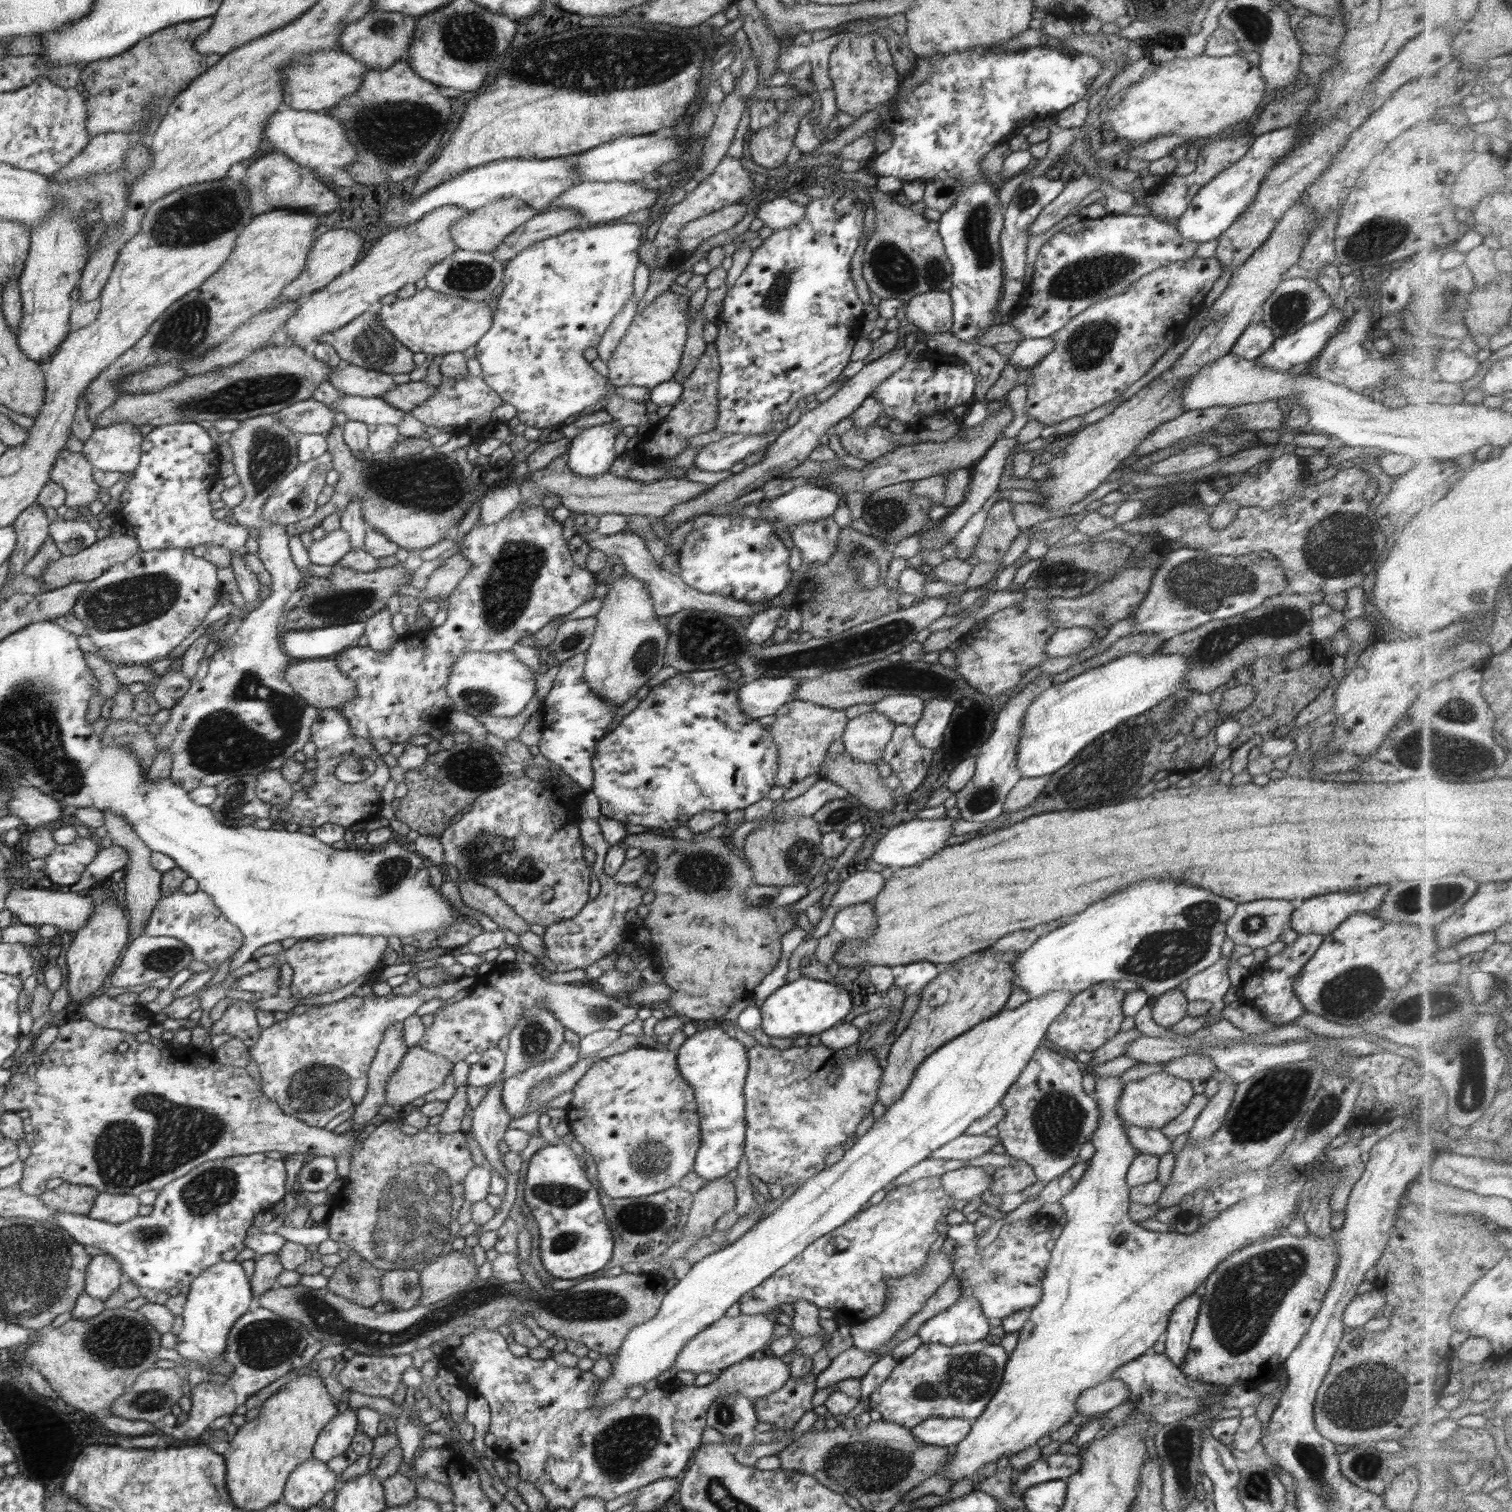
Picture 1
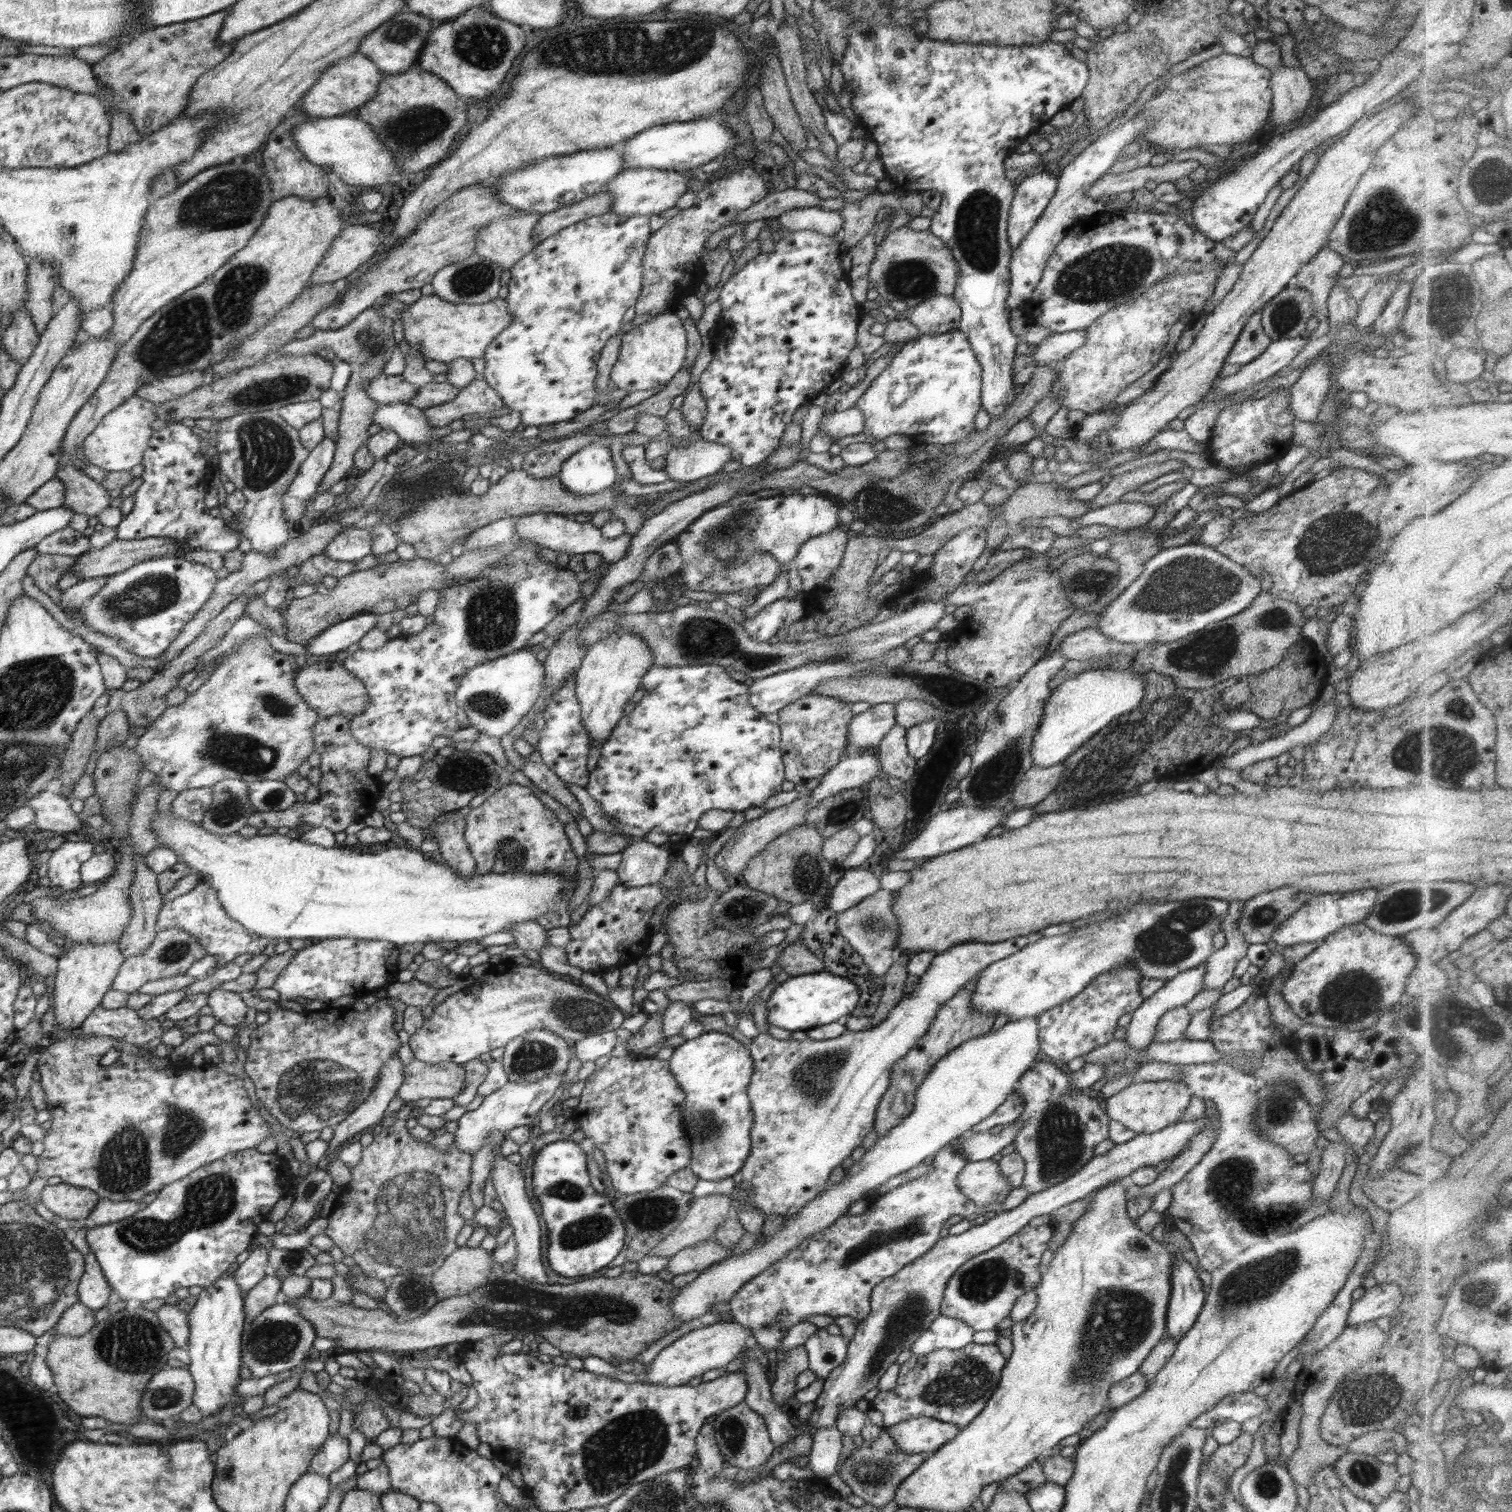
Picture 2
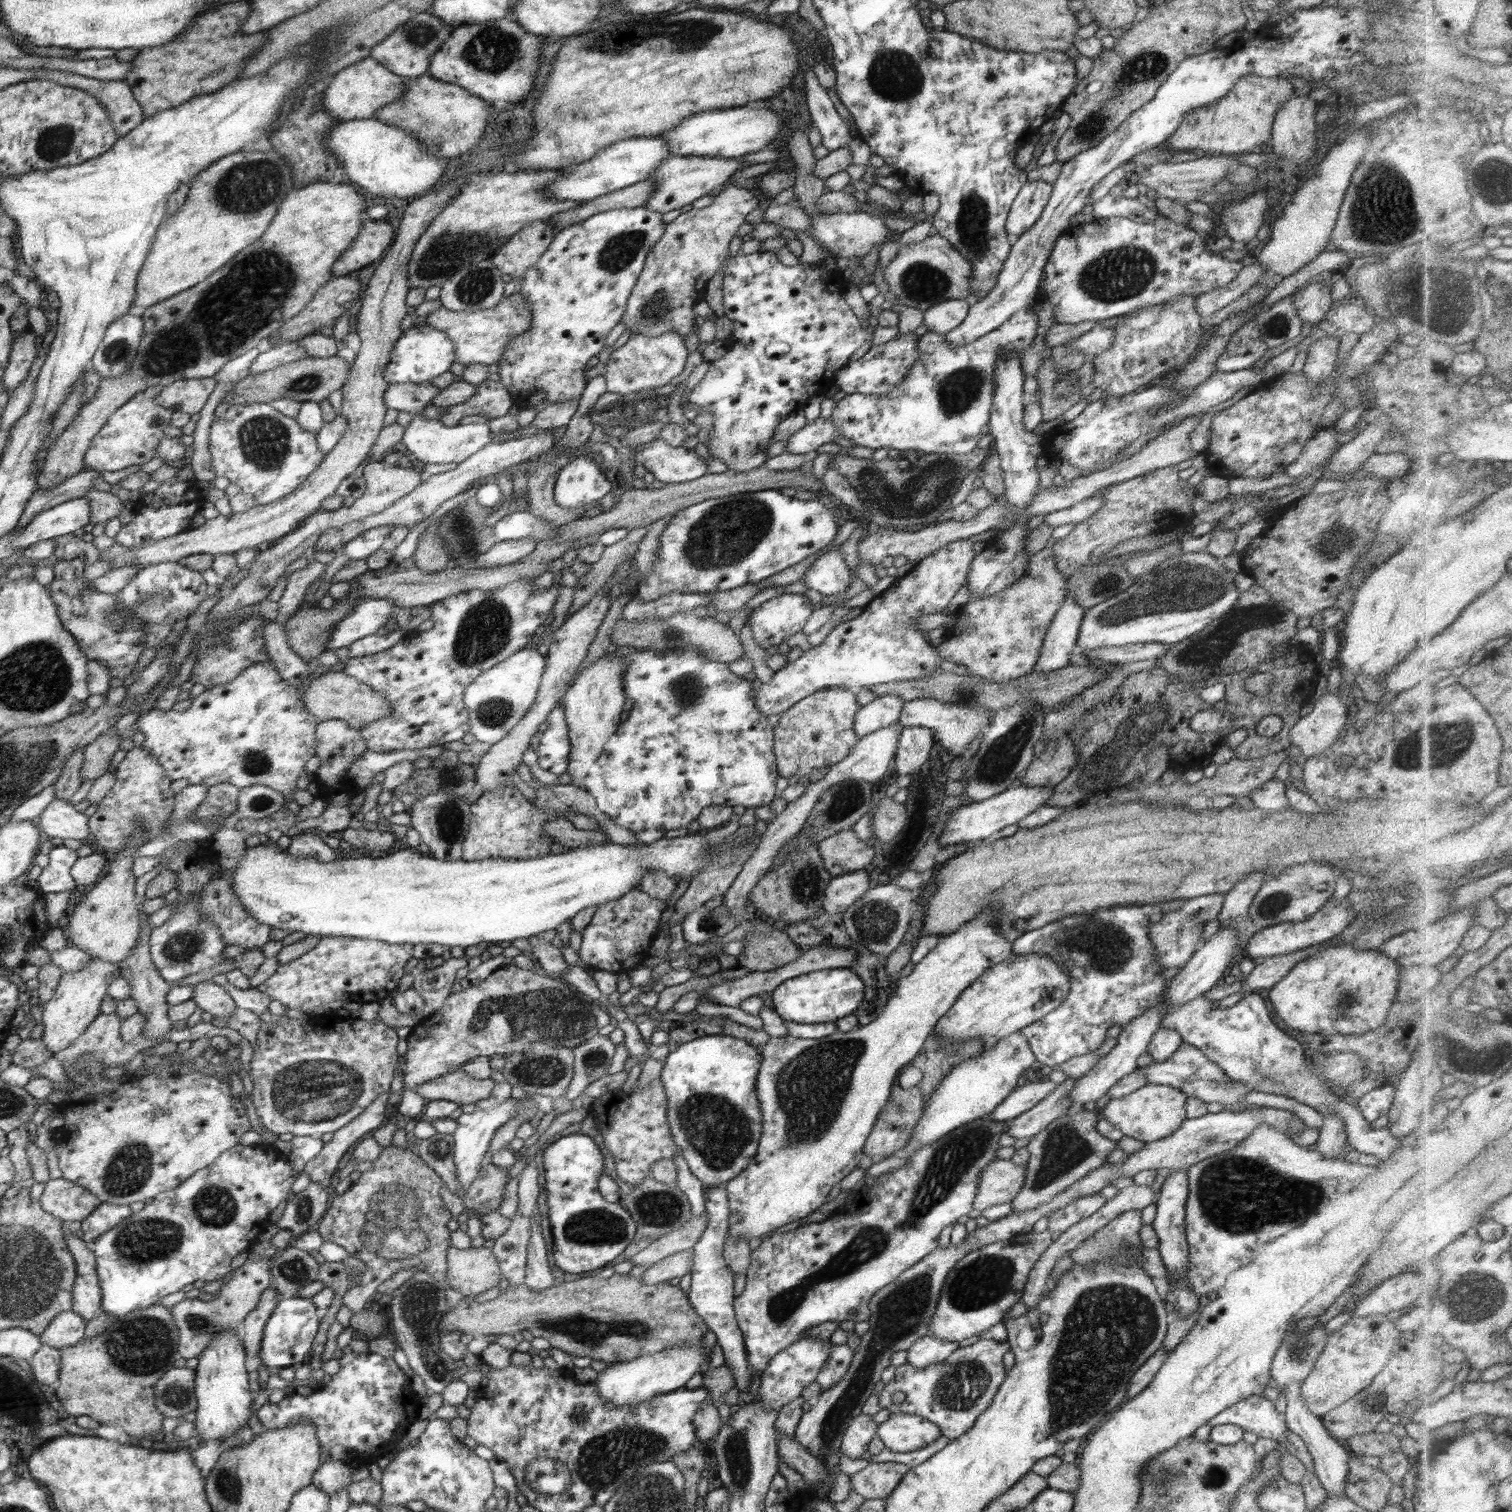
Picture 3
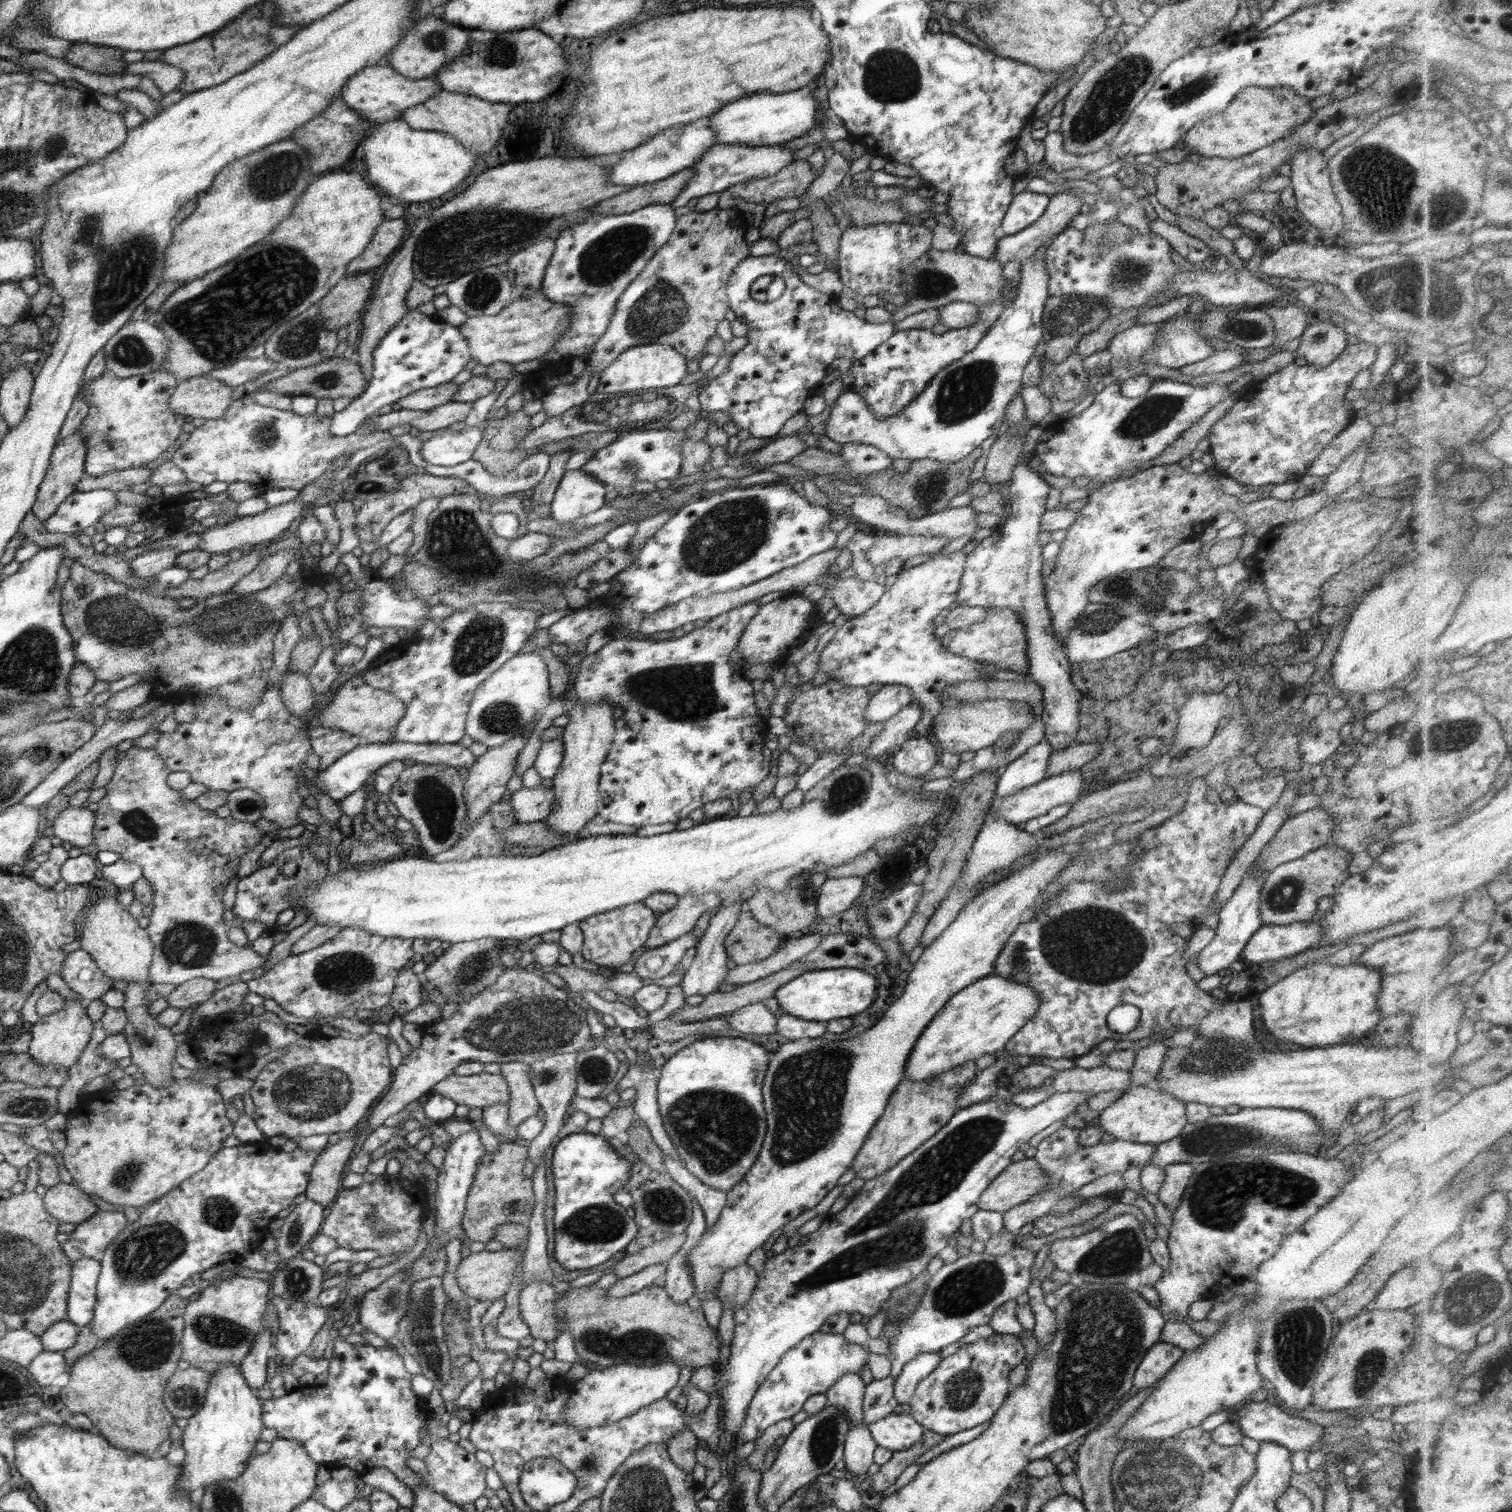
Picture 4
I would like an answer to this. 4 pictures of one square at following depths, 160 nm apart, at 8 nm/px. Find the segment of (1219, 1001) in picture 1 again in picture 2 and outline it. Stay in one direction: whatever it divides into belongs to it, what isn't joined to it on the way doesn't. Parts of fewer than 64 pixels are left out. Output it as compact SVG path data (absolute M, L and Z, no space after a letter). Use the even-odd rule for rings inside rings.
M1244 901L1229 902L1229 911L1221 928L1226 937L1226 944L1223 948L1214 949L1212 956L1208 958L1202 983L1206 990L1222 990L1233 978L1238 962L1246 957L1249 946L1244 942L1242 932L1238 932L1239 916L1244 905Z

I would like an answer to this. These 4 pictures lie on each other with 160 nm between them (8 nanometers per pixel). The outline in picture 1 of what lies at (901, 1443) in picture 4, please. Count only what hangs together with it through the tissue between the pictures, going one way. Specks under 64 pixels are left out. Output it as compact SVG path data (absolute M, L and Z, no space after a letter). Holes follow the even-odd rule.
M930 1416L928 1420L914 1426L914 1439L931 1446L954 1448L970 1434L970 1421L957 1417Z

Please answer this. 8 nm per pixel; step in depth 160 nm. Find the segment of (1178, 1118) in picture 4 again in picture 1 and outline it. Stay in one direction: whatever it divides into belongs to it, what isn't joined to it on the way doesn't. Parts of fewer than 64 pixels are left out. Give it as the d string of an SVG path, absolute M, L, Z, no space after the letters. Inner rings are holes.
M1162 1071L1138 1081L1130 1081L1123 1086L1117 1102L1117 1113L1124 1124L1140 1128L1161 1130L1171 1120L1182 1114L1194 1096L1190 1081L1178 1079Z

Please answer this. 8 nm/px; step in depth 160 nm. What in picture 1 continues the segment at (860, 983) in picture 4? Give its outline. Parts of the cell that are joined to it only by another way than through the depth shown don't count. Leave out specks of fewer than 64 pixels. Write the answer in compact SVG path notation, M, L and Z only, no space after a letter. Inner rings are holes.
M801 977L787 982L761 1003L761 1028L770 1037L812 1036L832 1028L852 1011L850 992L838 983Z

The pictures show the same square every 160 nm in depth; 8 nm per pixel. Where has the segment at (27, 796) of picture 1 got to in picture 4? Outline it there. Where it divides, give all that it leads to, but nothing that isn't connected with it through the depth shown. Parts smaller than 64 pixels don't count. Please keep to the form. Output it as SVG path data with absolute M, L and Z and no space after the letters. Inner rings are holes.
M84 807L66 808L48 825L55 836L74 847L84 848L96 842L96 836L92 836L92 830L96 830L96 812Z

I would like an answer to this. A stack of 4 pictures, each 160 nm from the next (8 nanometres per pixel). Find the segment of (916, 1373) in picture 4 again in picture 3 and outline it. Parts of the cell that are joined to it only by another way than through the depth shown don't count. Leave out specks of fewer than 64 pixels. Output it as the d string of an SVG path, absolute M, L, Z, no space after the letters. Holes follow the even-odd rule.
M926 1335L918 1339L907 1350L907 1363L914 1368L926 1368L931 1363L941 1363L959 1347L959 1342L937 1340L935 1336Z

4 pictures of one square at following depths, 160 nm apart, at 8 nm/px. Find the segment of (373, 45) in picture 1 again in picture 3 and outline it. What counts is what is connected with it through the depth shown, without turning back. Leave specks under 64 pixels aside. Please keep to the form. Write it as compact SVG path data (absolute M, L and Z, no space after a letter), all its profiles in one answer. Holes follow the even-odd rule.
M429 12L420 13L408 23L402 24L397 31L374 47L370 57L405 79L426 75L429 72L429 64L432 62L433 55L442 48L446 40L450 39L452 32L453 27L446 24L440 17L433 16Z

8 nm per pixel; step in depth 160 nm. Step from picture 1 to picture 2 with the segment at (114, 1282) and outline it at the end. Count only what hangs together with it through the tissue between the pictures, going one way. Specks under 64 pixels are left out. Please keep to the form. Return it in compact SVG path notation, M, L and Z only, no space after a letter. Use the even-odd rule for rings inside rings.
M91 1251L85 1256L85 1275L81 1276L78 1286L79 1302L84 1303L94 1311L106 1308L108 1298L112 1294L112 1285L109 1284L97 1257Z

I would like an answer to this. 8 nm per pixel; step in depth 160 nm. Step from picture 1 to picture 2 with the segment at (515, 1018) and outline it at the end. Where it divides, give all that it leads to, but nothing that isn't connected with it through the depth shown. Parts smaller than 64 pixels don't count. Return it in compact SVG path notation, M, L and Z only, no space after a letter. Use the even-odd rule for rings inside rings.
M508 959L495 964L484 977L438 1004L434 1008L432 1017L425 1021L418 1032L410 1035L409 1046L415 1058L424 1064L452 1062L464 1065L494 1048L505 1047L519 1035L525 1035L538 1028L549 1030L567 1041L579 1041L590 1035L614 1031L620 1027L626 1017L612 1001L594 994L592 990L584 990L572 982L560 980L549 972L543 972L531 965L522 966Z

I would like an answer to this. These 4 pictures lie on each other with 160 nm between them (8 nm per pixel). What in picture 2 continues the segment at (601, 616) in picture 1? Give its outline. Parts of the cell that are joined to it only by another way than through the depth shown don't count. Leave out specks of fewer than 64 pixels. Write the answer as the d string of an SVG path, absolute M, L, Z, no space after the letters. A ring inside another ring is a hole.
M619 628L587 648L574 677L576 695L581 703L581 720L593 738L592 745L606 743L625 715L624 707L631 702L634 692L641 688L642 677L652 665L653 654L647 641L625 628Z

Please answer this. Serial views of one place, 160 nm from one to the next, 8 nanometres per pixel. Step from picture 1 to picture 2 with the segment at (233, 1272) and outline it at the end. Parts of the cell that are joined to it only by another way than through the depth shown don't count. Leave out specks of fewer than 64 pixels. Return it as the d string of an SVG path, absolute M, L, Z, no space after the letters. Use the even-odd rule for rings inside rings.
M226 1273L226 1276L221 1276L221 1278L218 1279L216 1283L212 1283L212 1286L202 1289L202 1291L197 1295L197 1300L195 1301L194 1306L189 1310L190 1334L189 1343L185 1349L189 1352L190 1364L188 1369L192 1375L193 1381L195 1382L192 1405L196 1406L196 1408L200 1410L203 1417L207 1418L210 1415L220 1413L220 1411L222 1411L224 1408L226 1409L226 1407L230 1407L230 1398L232 1398L232 1394L235 1394L235 1398L238 1396L238 1394L234 1392L234 1386L240 1382L240 1366L242 1366L242 1361L244 1360L243 1339L245 1321L246 1316L244 1293L241 1292L241 1287L240 1284L237 1283L236 1276L228 1275L228 1273Z

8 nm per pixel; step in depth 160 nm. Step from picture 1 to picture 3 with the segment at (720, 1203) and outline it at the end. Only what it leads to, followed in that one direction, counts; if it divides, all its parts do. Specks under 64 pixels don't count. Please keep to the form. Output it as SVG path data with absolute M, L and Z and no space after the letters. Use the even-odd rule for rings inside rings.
M706 1212L698 1217L692 1216L692 1219L688 1220L686 1224L675 1228L672 1232L649 1244L629 1261L633 1266L648 1268L659 1260L692 1249L706 1228L707 1219Z

